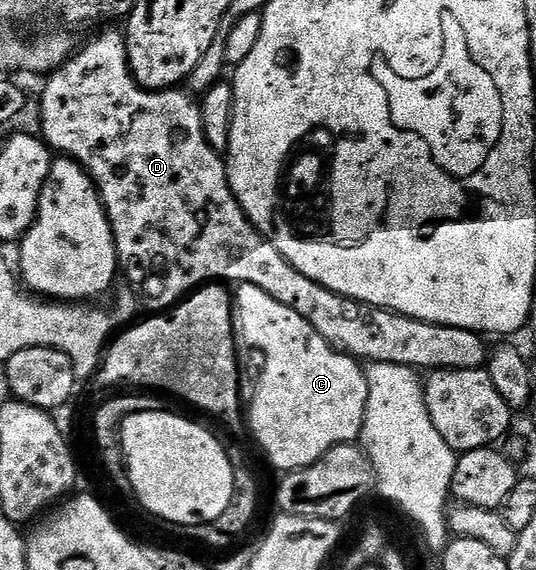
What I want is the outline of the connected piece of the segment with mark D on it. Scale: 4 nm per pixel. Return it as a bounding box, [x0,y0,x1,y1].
[39,31,490,370]

